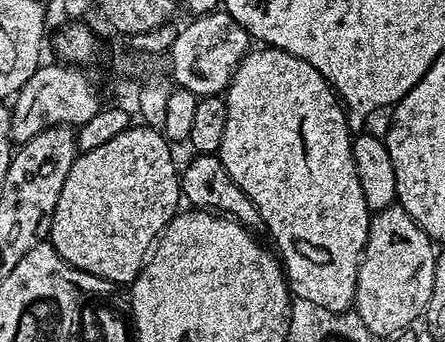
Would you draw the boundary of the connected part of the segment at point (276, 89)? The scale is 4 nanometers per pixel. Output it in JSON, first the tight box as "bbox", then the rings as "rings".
{"bbox":[218,45,370,316],"rings":[[[265,45],[260,49],[264,50],[249,49],[248,54],[233,72],[232,79],[228,81],[228,88],[222,95],[226,104],[226,133],[222,136],[218,153],[226,172],[230,172],[234,184],[238,184],[238,188],[242,188],[246,196],[250,196],[254,208],[258,208],[263,229],[266,228],[272,233],[277,246],[275,249],[282,259],[284,273],[288,279],[289,291],[295,297],[310,300],[310,304],[314,304],[319,310],[327,310],[329,314],[340,316],[343,315],[343,310],[351,311],[356,300],[356,274],[360,271],[360,260],[364,257],[370,221],[366,196],[362,196],[362,184],[358,184],[358,172],[354,172],[353,135],[347,130],[344,107],[336,91],[314,67],[290,52],[277,50],[275,46]]]}

